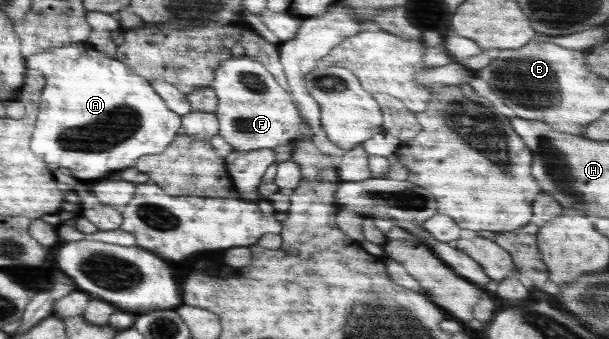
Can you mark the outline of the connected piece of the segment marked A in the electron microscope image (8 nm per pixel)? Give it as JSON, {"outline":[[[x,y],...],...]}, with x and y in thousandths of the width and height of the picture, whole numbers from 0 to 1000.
{"outline":[[[144,121],[80,142],[48,165],[46,201],[69,212],[76,254],[69,260],[69,342],[62,342],[62,389],[56,389],[56,451],[69,460],[82,496],[115,496],[125,525],[164,525],[174,507],[213,496],[236,454],[263,454],[297,381],[297,342],[279,324],[248,242],[220,212],[204,180],[177,168],[163,136]]]}

